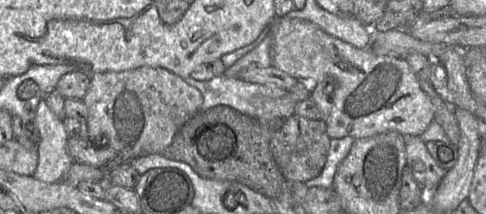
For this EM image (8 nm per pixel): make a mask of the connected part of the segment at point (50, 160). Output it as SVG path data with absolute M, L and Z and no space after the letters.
M46 99L38 103L33 124L39 131L40 141L38 164L32 176L45 183L56 183L74 163L67 151L69 136L63 121L51 111Z

